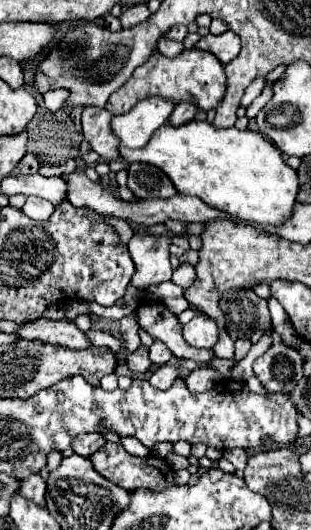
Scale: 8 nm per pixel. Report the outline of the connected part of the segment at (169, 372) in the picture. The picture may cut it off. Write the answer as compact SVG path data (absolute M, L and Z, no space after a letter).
M165 364L165 366L159 366L159 368L149 376L149 382L151 382L155 388L159 388L159 390L167 390L177 376L179 376L177 368Z

